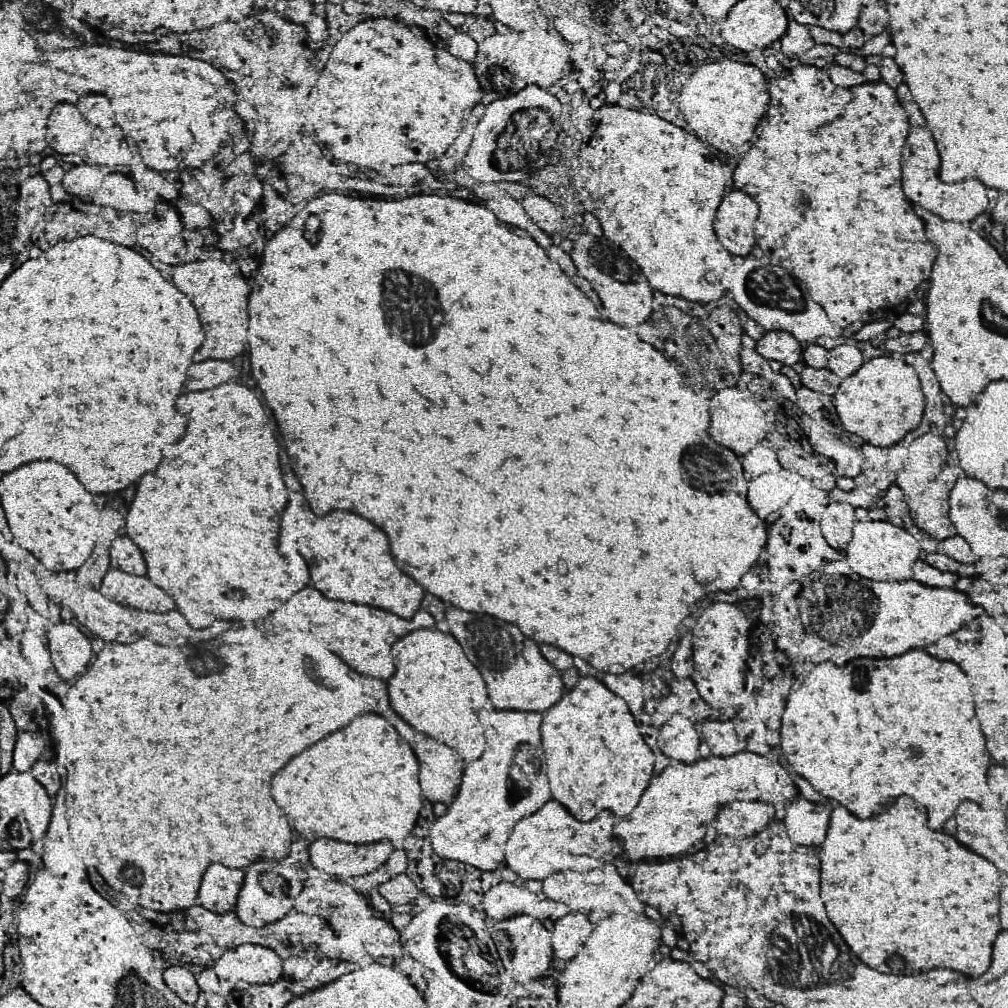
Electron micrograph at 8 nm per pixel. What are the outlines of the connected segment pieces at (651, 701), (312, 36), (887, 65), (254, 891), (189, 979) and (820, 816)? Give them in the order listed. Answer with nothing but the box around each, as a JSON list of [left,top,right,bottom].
[[643,667,707,729],[305,17,329,51],[879,59,903,89],[235,859,303,927],[165,963,199,1005],[787,799,831,849]]

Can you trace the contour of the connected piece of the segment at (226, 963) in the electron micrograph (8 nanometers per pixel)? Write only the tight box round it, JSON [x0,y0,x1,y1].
[217,943,283,991]

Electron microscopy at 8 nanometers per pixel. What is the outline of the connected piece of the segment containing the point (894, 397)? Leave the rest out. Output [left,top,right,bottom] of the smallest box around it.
[833,353,923,447]

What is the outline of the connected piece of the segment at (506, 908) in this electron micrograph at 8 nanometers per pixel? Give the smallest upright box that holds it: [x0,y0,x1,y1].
[483,883,535,921]

